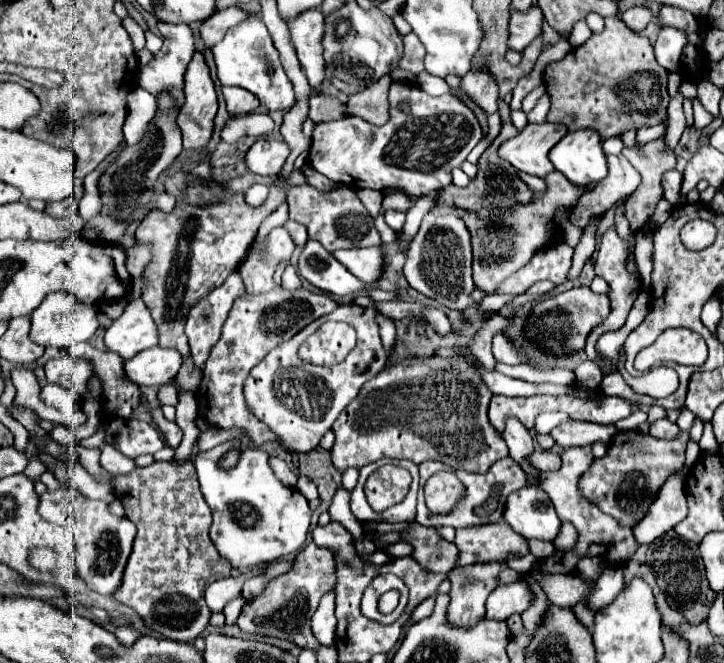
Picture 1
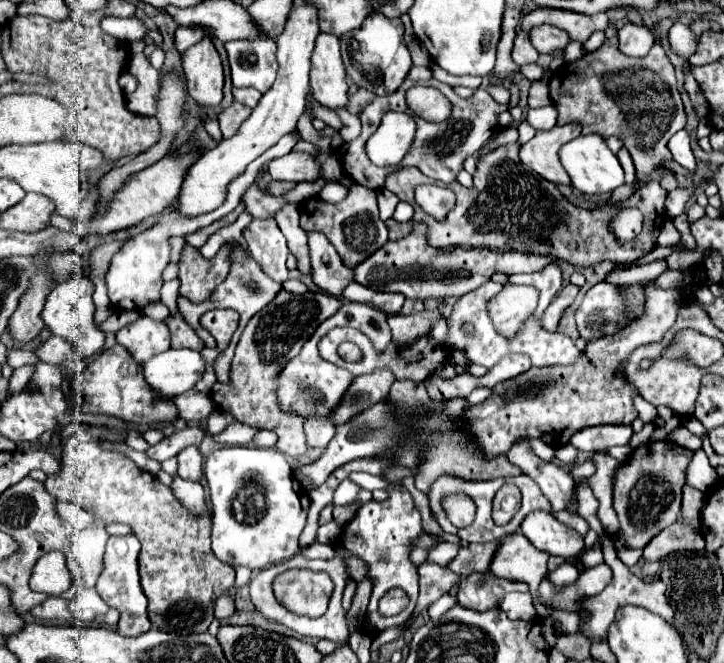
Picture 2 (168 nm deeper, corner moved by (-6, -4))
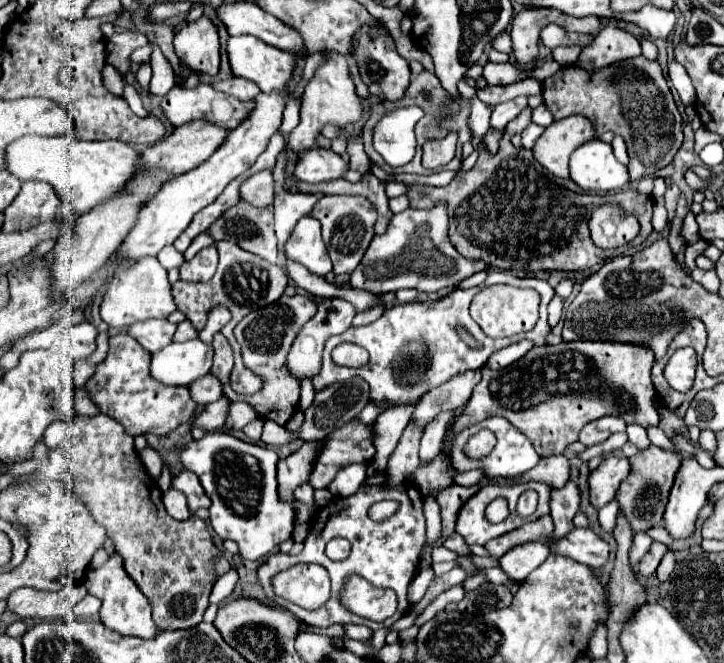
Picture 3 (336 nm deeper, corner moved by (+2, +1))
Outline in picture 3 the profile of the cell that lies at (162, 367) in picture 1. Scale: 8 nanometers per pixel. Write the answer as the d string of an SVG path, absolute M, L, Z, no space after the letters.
M187 340L183 344L173 342L167 348L159 350L151 358L151 376L167 386L189 386L197 378L205 376L213 364L213 346L203 344L201 340Z

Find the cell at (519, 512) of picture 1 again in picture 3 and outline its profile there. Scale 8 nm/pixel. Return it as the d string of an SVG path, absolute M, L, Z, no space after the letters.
M575 528L569 532L569 536L561 540L545 540L551 548L551 552L569 556L593 570L599 570L609 560L609 544L599 538L591 528Z

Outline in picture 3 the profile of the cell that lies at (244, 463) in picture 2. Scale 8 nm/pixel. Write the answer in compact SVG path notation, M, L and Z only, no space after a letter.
M207 432L201 440L189 440L181 446L181 466L199 476L205 494L211 498L211 524L223 538L239 544L245 560L261 560L275 552L281 542L293 534L293 508L277 496L277 454L269 448L247 444L227 432Z

